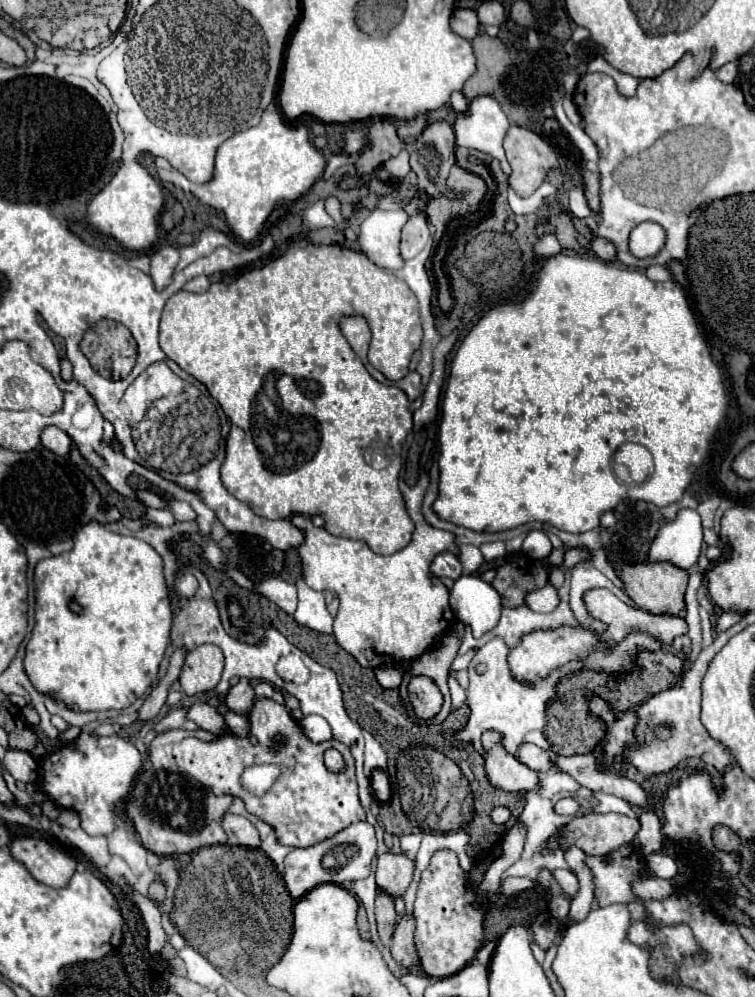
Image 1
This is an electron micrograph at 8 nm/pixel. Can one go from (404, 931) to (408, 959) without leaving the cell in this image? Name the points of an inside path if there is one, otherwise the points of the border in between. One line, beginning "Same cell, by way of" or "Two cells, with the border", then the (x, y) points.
Same cell, by way of (408, 945)

